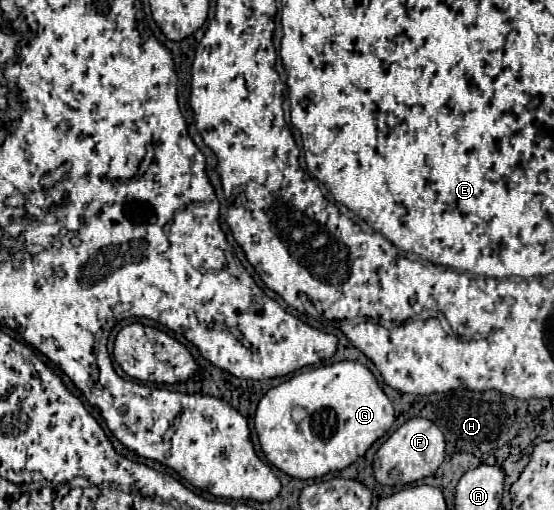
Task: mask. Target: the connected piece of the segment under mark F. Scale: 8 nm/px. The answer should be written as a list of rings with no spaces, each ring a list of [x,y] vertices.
[[[413,418],[407,420],[401,428],[397,428],[377,450],[373,460],[375,480],[385,486],[401,486],[401,482],[413,484],[431,476],[445,458],[445,436],[443,432],[427,418]]]

